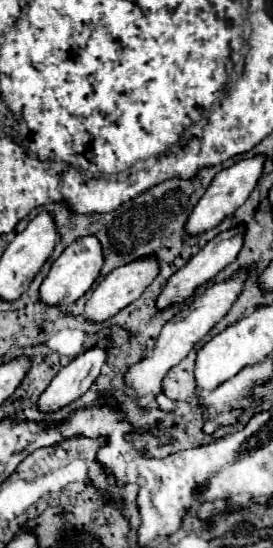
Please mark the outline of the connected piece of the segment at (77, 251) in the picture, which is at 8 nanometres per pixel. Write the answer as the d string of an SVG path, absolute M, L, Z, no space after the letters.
M86 235L80 237L78 241L70 243L62 255L54 261L48 277L44 279L44 283L40 285L40 297L44 299L44 303L48 305L60 305L66 307L70 303L74 303L78 297L82 297L96 281L96 277L100 275L104 263L104 253L102 253L102 245L94 235Z

